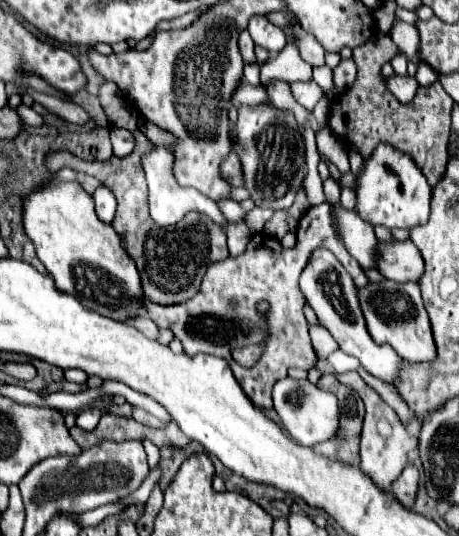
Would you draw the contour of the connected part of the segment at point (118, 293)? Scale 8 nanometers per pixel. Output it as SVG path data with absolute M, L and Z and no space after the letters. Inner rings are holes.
M59 183L59 185L45 185L41 191L31 193L23 201L23 225L27 237L33 241L37 257L49 271L49 275L55 279L57 287L63 291L69 291L69 295L75 295L85 307L91 311L97 311L99 315L105 315L115 321L127 321L135 319L141 313L145 313L145 295L141 287L139 271L129 257L129 253L123 247L123 237L117 235L117 231L109 225L97 219L93 199L87 195L79 183Z

